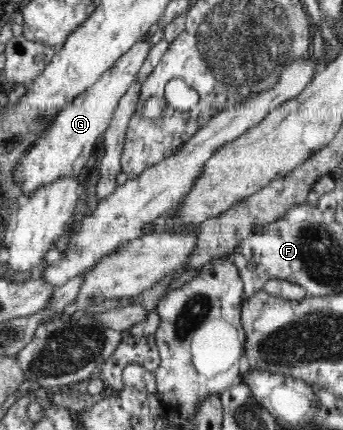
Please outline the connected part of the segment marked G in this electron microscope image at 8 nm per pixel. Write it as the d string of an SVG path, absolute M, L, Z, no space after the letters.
M141 38L127 53L124 53L91 87L76 97L71 104L61 109L61 112L44 133L43 139L37 141L35 147L27 153L18 176L24 180L25 197L43 183L66 175L79 175L91 151L96 146L95 141L108 128L118 101L125 95L129 86L135 81L141 65L145 63L152 48L151 39Z

